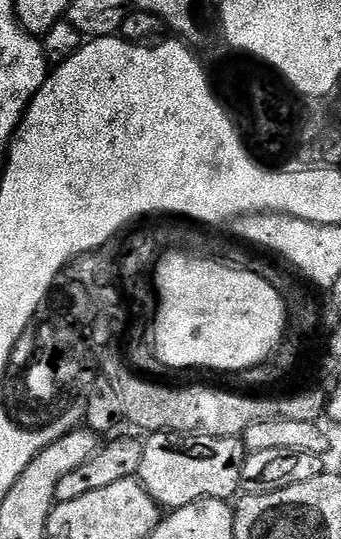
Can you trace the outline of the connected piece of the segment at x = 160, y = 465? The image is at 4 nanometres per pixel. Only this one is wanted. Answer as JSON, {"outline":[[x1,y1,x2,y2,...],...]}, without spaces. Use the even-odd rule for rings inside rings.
{"outline":[[155,432,145,437,137,479,141,480,150,497,166,510,183,508,197,500,229,501,230,495,241,489,242,471,247,455,241,439,232,436,188,436]]}

